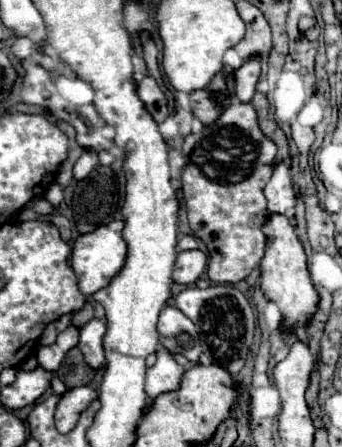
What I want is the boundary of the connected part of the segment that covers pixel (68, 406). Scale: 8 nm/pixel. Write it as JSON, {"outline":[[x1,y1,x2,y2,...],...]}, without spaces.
{"outline":[[75,387,67,389,55,411,55,427,57,431,71,431,79,419,79,415,87,409,87,405,97,397,97,391,91,387]]}

